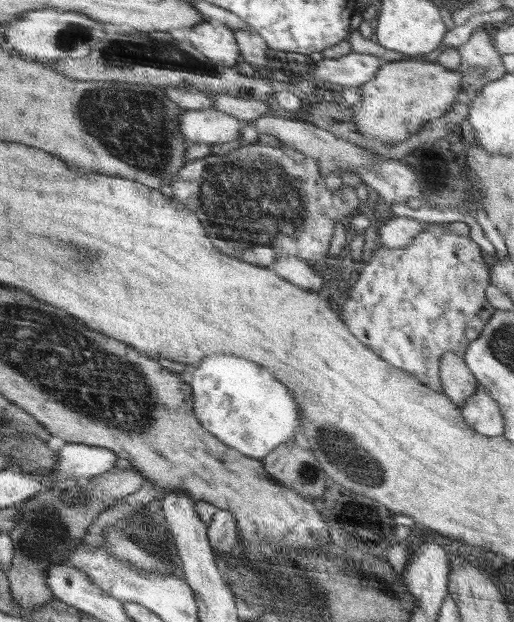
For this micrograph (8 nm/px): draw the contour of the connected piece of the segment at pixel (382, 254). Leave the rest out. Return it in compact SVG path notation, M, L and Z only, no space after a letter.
M427 224L424 232L416 235L410 245L380 248L373 255L351 288L341 309L341 320L363 345L370 347L381 359L416 376L433 391L442 393L443 386L439 385L442 355L453 352L463 358L467 346L477 339L496 310L486 298L489 285L489 258L470 236L449 232L440 224Z

